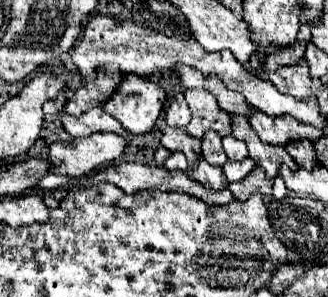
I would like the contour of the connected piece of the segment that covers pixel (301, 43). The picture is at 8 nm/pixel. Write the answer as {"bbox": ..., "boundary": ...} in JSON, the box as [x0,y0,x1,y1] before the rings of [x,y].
{"bbox":[264,26,310,72],"boundary":[[[300,26],[300,32],[298,32],[298,38],[296,38],[294,46],[278,50],[276,54],[272,54],[268,58],[268,62],[264,64],[264,70],[272,72],[278,66],[292,66],[294,62],[298,62],[300,58],[304,58],[304,50],[306,50],[308,40],[310,40],[310,28],[308,26]]]}

